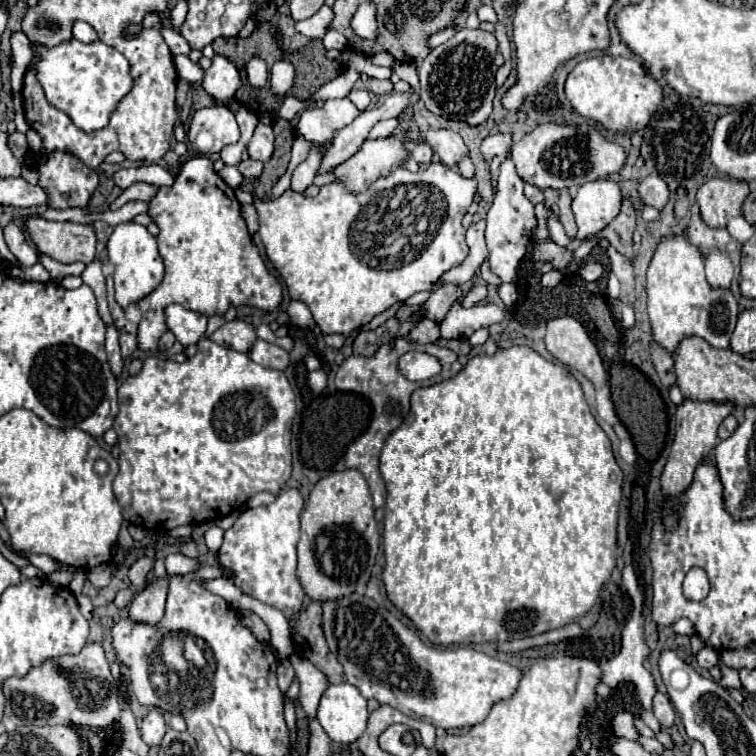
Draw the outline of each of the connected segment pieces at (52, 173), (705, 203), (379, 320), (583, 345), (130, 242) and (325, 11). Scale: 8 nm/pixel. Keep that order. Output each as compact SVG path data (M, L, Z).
M33 129L27 131L27 143L29 143L29 149L37 157L35 167L39 173L39 187L45 187L45 191L49 195L47 207L51 207L51 209L79 207L79 209L89 211L89 203L99 185L97 173L93 169L89 169L85 163L81 163L81 159L77 159L77 155L69 155L69 151L45 151L41 137Z
M725 175L705 181L697 189L701 217L709 227L725 227L727 219L741 213L741 205L749 195L749 185Z
M404 302L396 303L395 305L393 305L389 309L387 309L387 311L385 311L382 314L380 314L380 315L376 316L375 318L373 318L372 321L370 321L368 324L360 327L358 331L361 332L361 331L366 331L366 330L376 329L381 324L383 324L385 321L392 318L395 315L395 313L397 312L397 310L400 307L402 307L403 303Z
M565 315L547 321L545 345L555 359L581 371L595 387L601 387L607 381L599 351L577 319Z
M135 221L119 223L113 229L113 235L107 243L109 261L115 265L115 299L125 309L129 303L137 303L145 295L149 295L163 279L163 261L157 253L157 241L147 231L145 225L139 225Z
M323 5L313 17L299 21L297 31L309 39L321 39L327 31L327 25L331 23L331 19L333 19L333 11L327 5Z

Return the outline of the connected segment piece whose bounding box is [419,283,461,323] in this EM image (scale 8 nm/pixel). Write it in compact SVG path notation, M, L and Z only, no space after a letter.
M447 283L445 287L441 287L439 291L431 293L431 297L419 305L419 309L425 313L427 319L431 321L441 321L445 317L445 313L449 311L449 307L461 297L461 287L455 283Z

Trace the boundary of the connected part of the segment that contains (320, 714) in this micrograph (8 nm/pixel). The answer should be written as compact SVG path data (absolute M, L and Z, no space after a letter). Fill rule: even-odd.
M349 683L329 685L317 709L317 721L337 743L353 743L359 739L365 731L367 717L367 699Z

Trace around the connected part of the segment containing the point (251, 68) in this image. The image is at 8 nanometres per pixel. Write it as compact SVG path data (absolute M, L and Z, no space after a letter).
M251 57L247 61L247 81L249 85L253 87L263 87L267 83L267 77L269 77L269 71L267 71L267 63L261 59L261 57Z

